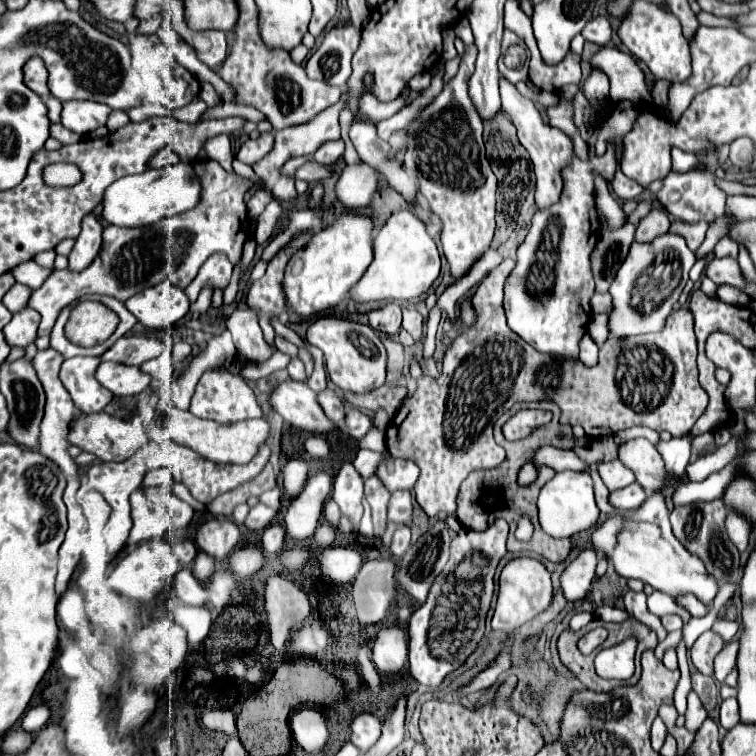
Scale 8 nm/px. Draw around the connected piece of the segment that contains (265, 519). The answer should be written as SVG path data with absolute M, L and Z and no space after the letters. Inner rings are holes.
M259 502L255 508L251 508L251 512L249 512L247 520L245 520L245 526L247 526L249 530L253 530L253 532L259 532L259 530L263 530L265 526L269 526L269 524L275 522L277 512L279 512L279 510L269 508L269 506L265 506L265 504Z

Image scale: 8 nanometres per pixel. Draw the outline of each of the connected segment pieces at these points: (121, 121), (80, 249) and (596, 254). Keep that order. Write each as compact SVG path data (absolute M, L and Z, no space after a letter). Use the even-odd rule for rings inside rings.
M113 110L113 112L109 114L107 128L109 128L109 132L113 132L113 130L117 130L117 128L125 126L127 122L129 122L129 116L127 116L127 112L123 112L123 110Z
M89 212L81 222L81 234L75 240L75 246L69 254L69 268L71 270L83 270L93 262L93 258L99 254L101 248L101 218L95 212Z
M625 222L617 230L605 230L599 236L599 242L591 254L591 268L597 292L609 290L613 278L617 276L617 270L621 268L621 262L629 252L633 238L635 238L635 224L631 222Z

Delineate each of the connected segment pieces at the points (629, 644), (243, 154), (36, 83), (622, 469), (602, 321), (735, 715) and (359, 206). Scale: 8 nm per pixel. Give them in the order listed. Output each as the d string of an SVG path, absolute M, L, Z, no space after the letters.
M629 636L625 642L611 646L607 650L601 650L595 658L595 670L601 678L631 678L635 672L635 650L637 650L637 638Z
M263 132L257 140L247 140L239 152L237 158L245 164L255 164L257 160L261 160L269 150L273 148L273 132Z
M33 56L29 62L25 62L23 74L25 74L25 84L33 92L37 92L41 98L47 98L49 96L49 88L47 88L47 68L41 62L39 56Z
M617 460L603 462L599 464L597 470L609 490L619 490L633 484L633 472L627 466L623 466L623 462L617 462Z
M609 314L603 316L591 316L589 326L587 326L591 338L601 346L609 338Z
M737 698L723 700L721 708L719 708L719 724L725 730L731 730L737 722L739 722L739 704L737 704Z
M345 166L337 180L337 198L347 210L359 212L367 208L377 190L377 172L367 166Z

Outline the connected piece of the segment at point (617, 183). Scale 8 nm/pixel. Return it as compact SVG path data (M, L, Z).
M617 170L617 176L611 182L611 186L613 186L613 192L617 194L617 198L621 198L621 200L631 200L645 192L645 188L641 188L637 182L627 178L621 170Z

